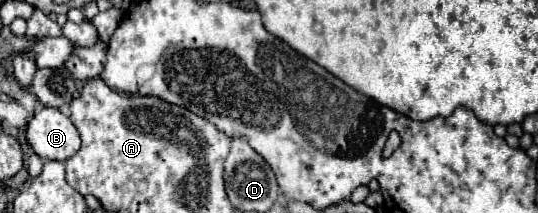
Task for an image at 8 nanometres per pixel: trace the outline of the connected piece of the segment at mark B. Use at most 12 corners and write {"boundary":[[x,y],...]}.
{"boundary":[[55,107],[27,127],[33,151],[65,161],[81,147],[77,127]]}

